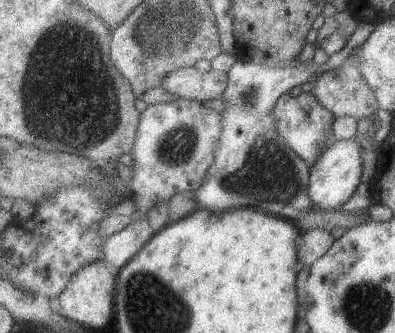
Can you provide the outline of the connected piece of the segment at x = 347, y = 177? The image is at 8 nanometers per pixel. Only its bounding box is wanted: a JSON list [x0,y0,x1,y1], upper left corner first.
[307,140,361,212]

